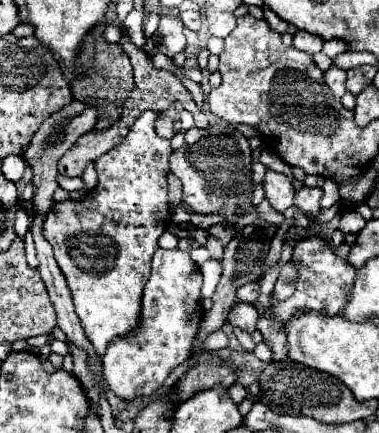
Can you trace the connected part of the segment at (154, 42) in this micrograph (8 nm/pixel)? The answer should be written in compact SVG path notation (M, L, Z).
M162 16L158 30L148 38L144 50L148 56L154 56L158 52L174 58L178 52L182 52L186 46L186 36L184 36L184 24L178 18Z

